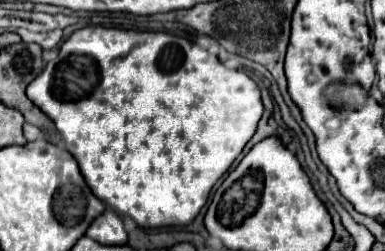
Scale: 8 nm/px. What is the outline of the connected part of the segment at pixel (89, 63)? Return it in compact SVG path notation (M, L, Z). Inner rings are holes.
M84 27L74 31L60 47L58 59L50 61L44 71L30 81L26 95L30 101L36 103L56 125L60 131L66 149L74 155L74 159L80 165L80 171L88 183L88 187L94 191L94 195L104 201L110 209L114 209L120 215L130 215L140 227L174 227L174 225L190 225L194 217L200 213L200 209L206 205L210 189L214 183L228 171L228 167L234 163L234 159L242 153L244 145L250 141L250 137L256 133L256 125L262 117L262 101L260 91L256 83L240 69L228 69L224 67L218 57L210 55L208 51L200 49L198 45L180 39L180 37L168 37L164 33L142 33L142 31L118 31L118 29L104 29L104 27ZM98 89L102 93L102 101L90 99L92 91Z

